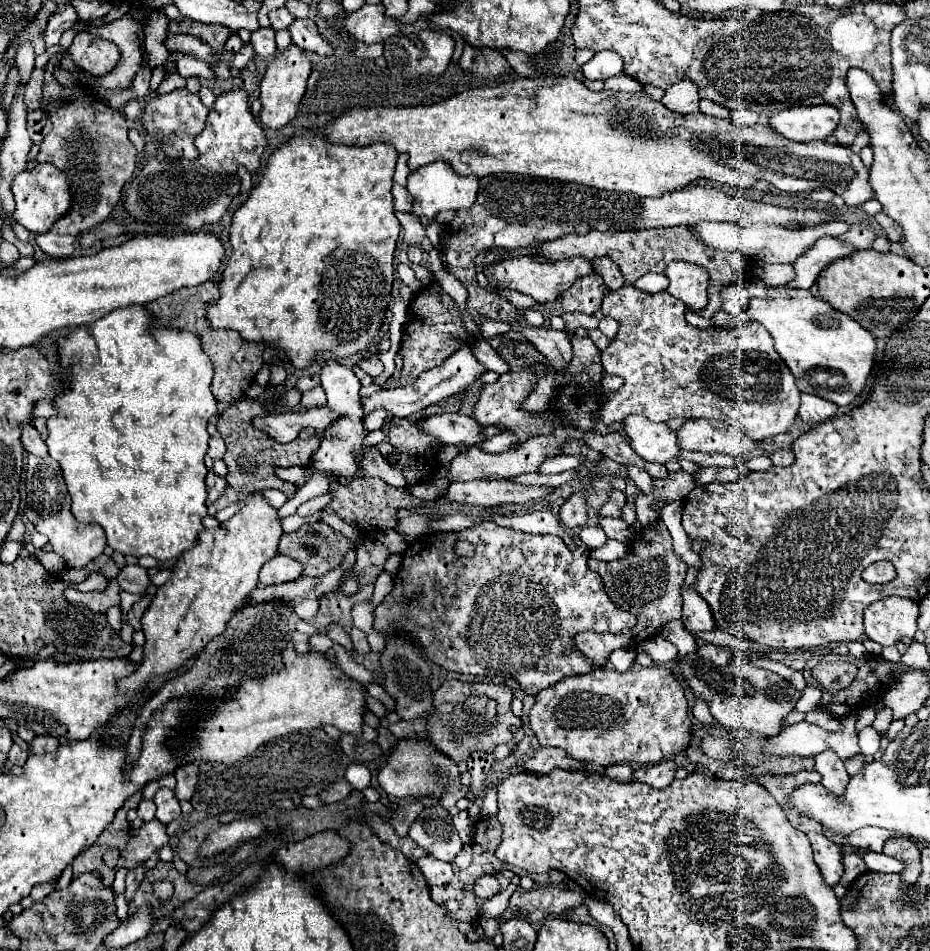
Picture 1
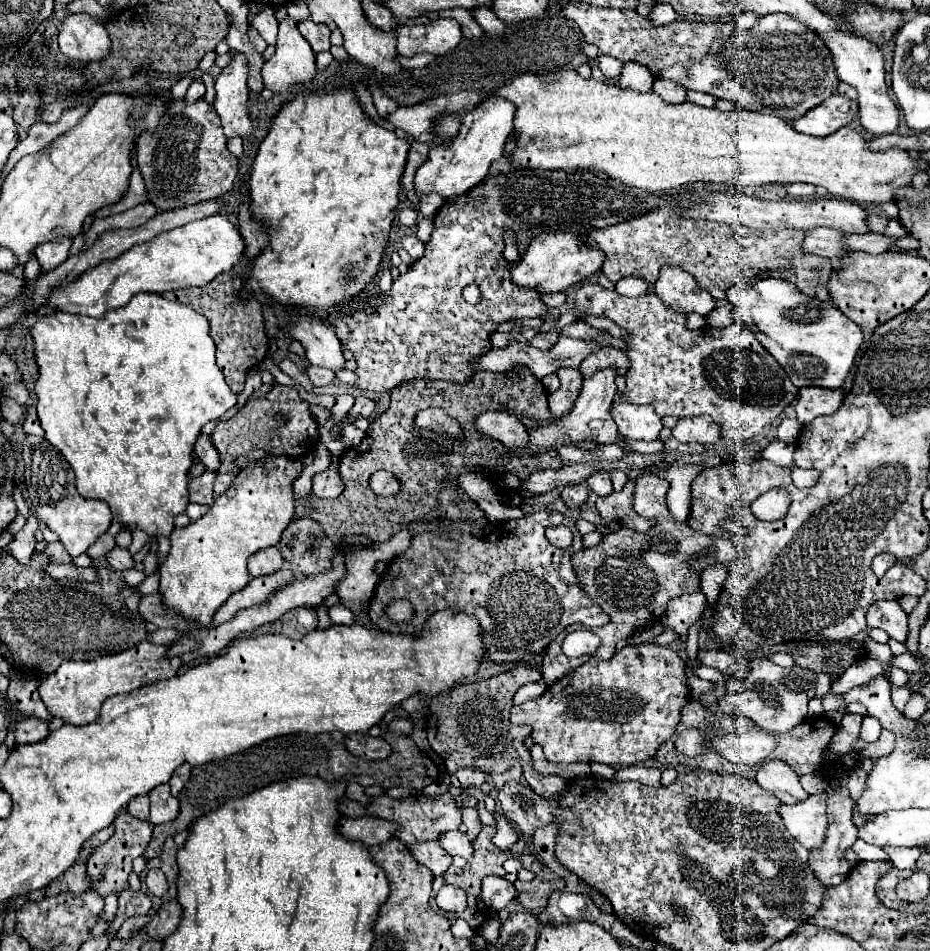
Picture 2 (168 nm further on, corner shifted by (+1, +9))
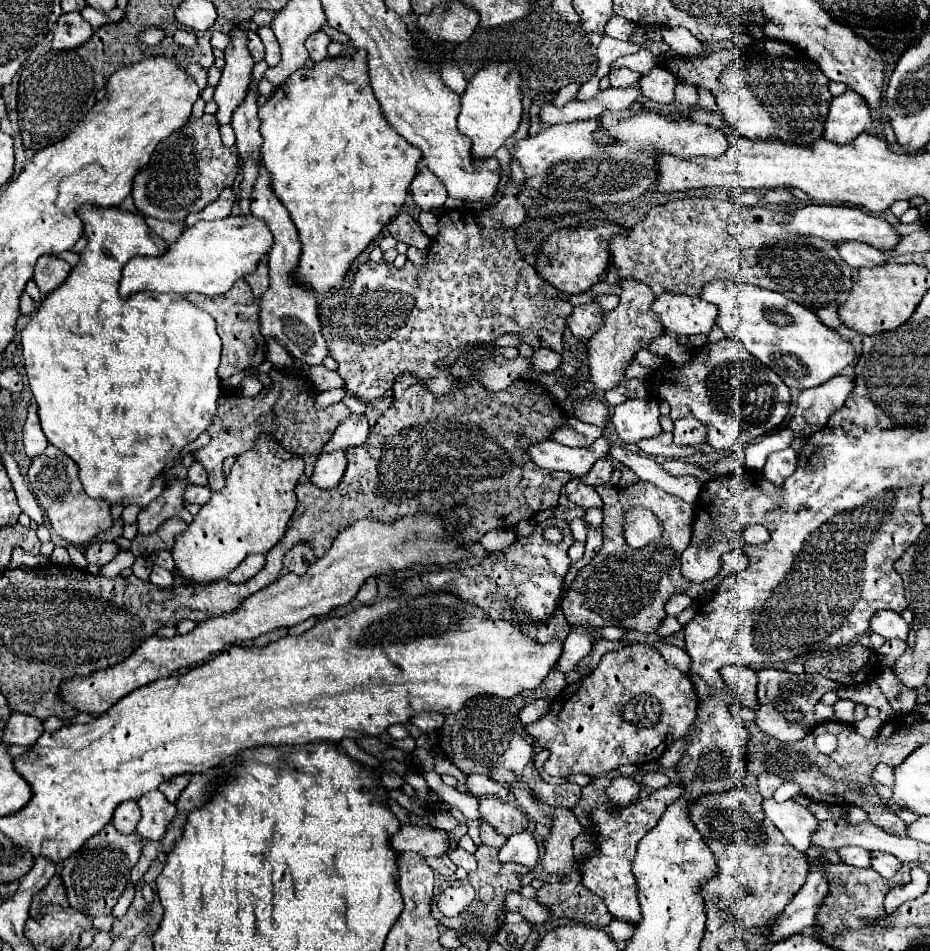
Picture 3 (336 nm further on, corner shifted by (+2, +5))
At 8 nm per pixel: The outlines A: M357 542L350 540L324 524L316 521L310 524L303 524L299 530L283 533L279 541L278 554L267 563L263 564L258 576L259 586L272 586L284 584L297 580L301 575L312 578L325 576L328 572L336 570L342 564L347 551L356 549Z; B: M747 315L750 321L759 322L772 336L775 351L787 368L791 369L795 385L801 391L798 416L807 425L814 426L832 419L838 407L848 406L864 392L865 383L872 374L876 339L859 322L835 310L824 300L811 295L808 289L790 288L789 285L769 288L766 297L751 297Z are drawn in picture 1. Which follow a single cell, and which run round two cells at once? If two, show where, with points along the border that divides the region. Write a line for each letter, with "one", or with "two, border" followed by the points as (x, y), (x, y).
A: two, border (278, 553), (295, 559), (302, 567), (302, 574)
B: two, border (802, 393), (820, 395), (838, 406)

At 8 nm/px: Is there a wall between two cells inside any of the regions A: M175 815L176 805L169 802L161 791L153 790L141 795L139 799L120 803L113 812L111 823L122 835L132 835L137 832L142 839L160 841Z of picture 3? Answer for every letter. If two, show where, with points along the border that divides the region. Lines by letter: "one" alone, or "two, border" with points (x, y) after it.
A: two, border (136, 800), (140, 816), (137, 820), (135, 831)

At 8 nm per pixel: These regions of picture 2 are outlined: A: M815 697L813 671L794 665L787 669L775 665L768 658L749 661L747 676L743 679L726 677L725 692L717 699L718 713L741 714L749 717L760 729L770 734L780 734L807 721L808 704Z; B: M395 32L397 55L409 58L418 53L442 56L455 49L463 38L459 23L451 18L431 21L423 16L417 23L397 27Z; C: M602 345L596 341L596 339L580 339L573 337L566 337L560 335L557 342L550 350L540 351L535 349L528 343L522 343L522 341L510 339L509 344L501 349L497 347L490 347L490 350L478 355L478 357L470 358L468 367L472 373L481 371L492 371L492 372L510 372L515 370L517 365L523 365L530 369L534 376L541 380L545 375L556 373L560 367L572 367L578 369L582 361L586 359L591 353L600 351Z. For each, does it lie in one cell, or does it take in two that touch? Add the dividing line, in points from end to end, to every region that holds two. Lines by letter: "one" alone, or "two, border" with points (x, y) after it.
A: one
B: one
C: one

